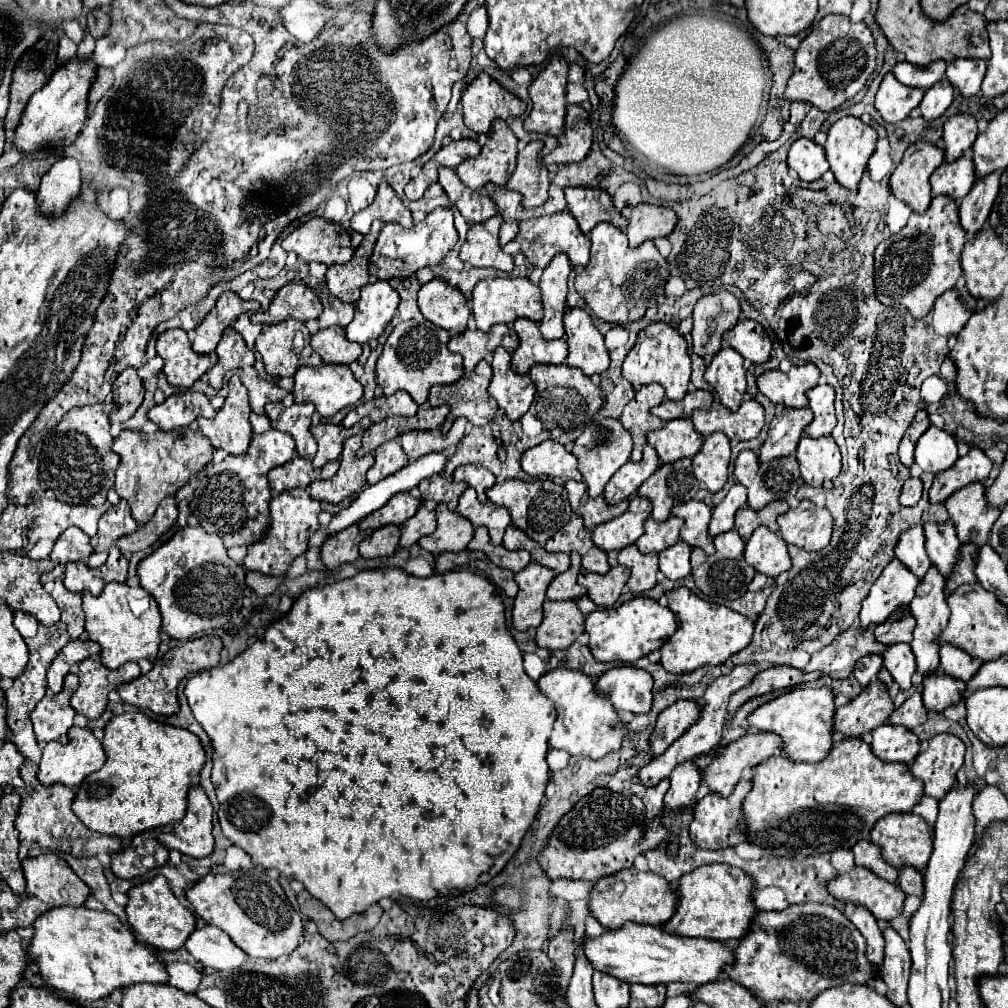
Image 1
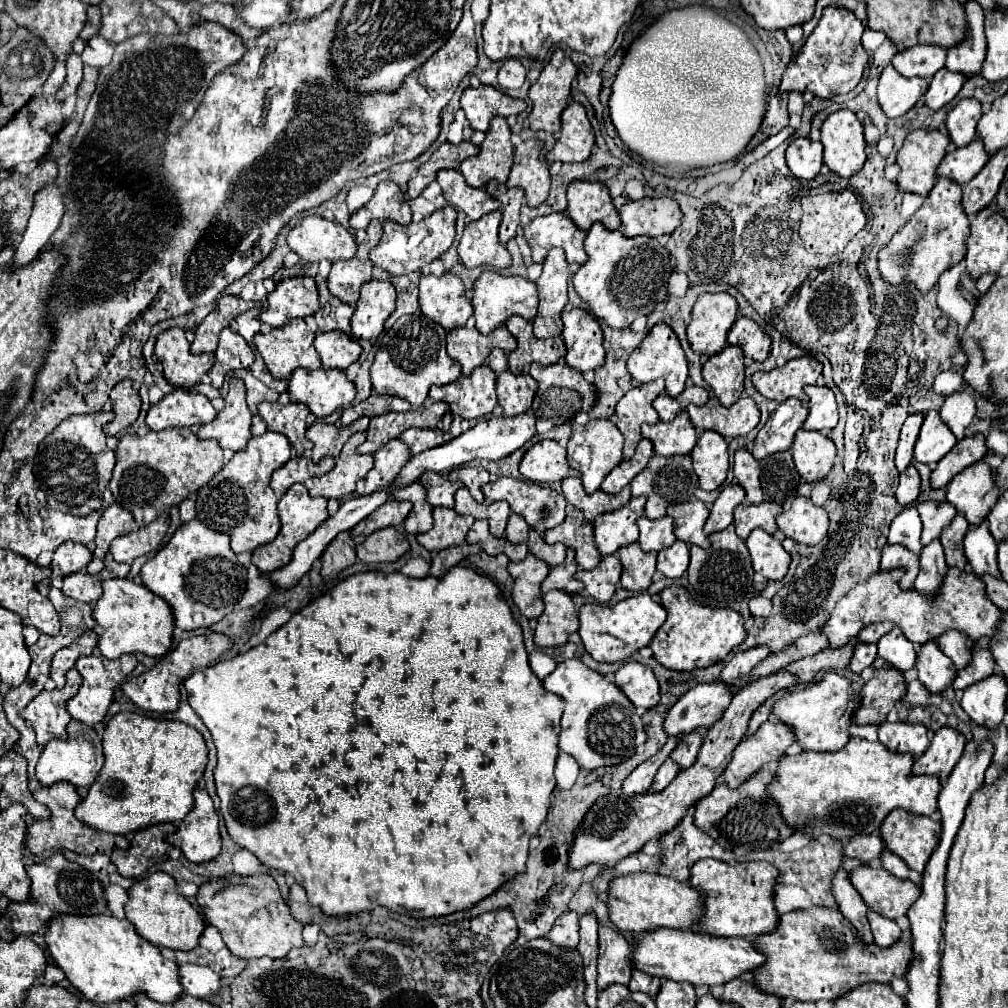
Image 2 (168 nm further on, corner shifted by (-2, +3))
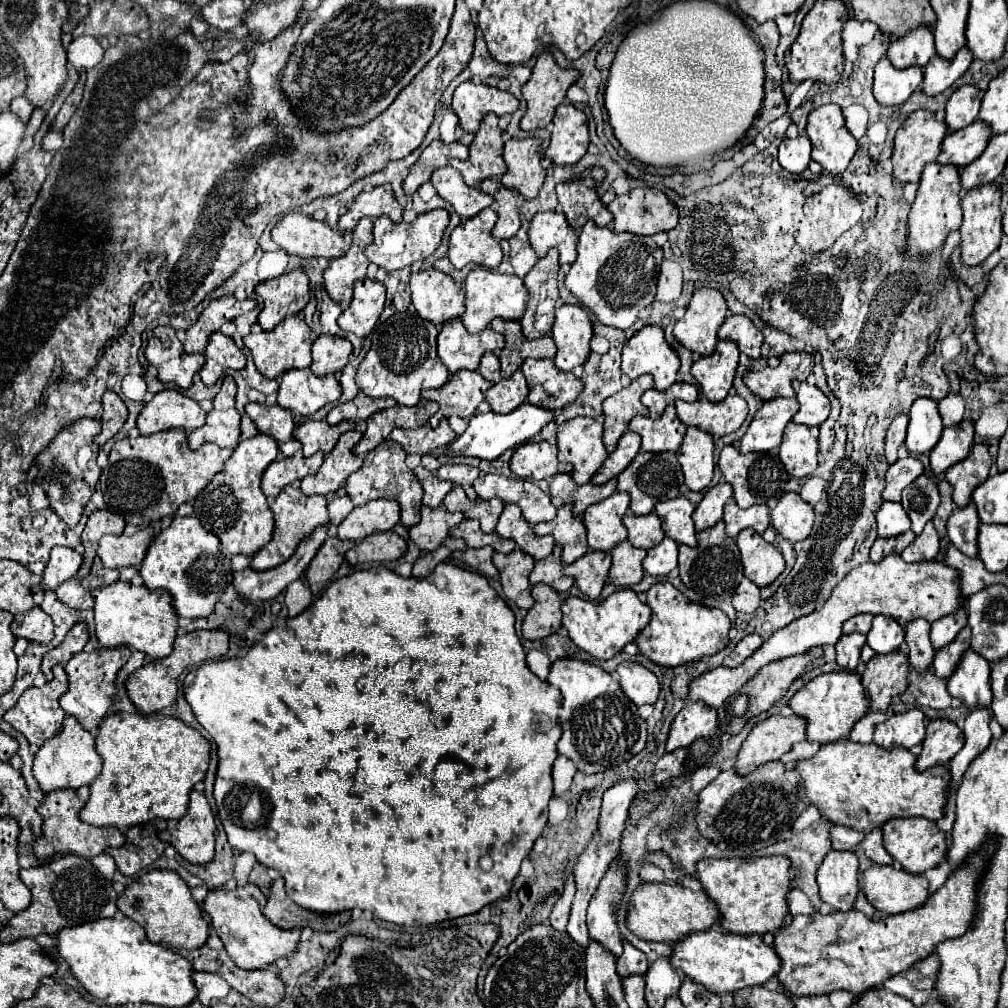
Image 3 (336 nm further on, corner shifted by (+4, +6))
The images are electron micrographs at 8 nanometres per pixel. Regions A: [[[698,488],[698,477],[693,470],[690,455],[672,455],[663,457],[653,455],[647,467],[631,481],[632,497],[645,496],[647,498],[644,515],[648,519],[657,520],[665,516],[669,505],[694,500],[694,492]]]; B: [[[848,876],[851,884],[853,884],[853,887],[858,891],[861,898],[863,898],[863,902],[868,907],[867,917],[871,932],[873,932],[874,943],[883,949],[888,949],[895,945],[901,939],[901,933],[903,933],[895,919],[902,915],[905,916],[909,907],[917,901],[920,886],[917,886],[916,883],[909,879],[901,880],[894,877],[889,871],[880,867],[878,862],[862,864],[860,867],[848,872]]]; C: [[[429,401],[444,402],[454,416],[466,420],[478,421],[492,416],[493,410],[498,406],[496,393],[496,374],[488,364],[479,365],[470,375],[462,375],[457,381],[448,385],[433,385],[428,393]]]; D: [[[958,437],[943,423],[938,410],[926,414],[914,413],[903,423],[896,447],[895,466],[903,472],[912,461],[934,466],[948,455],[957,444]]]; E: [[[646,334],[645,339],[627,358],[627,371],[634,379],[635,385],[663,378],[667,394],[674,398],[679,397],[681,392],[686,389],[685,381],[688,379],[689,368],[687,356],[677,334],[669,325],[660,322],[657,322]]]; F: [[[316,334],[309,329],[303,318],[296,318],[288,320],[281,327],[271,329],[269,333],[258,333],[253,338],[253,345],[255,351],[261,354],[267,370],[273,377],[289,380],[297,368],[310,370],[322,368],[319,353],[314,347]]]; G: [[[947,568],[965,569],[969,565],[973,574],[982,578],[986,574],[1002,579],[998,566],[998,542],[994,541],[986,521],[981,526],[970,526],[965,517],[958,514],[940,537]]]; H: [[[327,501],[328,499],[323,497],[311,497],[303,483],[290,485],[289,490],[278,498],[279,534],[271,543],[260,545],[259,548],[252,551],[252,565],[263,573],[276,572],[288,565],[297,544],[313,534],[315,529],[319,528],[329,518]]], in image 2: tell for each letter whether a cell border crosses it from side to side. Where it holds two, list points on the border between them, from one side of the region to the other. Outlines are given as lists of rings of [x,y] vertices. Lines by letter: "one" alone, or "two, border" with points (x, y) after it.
A: one
B: two, border (868, 910), (872, 909), (894, 920)
C: one
D: two, border (924, 414), (913, 447), (914, 459)
E: one
F: one
G: two, border (970, 526), (962, 540), (967, 561)
H: one

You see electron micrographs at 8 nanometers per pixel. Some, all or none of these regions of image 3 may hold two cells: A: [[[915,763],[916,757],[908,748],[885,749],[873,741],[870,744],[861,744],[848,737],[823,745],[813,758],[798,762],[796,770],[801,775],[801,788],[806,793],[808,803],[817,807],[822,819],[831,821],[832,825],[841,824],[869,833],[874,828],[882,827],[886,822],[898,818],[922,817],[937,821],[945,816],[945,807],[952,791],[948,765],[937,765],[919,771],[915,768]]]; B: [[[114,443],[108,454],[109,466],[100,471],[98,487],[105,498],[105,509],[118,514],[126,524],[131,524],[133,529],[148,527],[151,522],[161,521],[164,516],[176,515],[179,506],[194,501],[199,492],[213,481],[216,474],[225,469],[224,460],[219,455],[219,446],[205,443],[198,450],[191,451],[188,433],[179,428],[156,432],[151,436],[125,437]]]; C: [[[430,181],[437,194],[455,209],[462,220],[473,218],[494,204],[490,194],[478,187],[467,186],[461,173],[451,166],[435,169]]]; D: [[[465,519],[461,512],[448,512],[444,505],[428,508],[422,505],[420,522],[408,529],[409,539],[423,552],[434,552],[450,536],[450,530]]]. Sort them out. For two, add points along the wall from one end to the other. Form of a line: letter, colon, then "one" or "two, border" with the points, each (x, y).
A: one
B: one
C: one
D: one

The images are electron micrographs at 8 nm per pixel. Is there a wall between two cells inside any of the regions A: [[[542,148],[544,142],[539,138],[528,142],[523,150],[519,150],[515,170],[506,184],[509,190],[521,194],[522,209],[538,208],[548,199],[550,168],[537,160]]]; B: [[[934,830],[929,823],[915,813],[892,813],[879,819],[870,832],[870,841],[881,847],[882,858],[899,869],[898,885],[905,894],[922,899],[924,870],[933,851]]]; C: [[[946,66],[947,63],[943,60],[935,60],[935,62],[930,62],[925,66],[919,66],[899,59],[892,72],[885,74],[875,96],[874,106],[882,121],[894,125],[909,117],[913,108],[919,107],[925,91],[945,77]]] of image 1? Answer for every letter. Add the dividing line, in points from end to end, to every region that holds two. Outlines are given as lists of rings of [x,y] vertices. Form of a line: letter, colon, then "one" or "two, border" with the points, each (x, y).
A: one
B: two, border (899, 869), (903, 865), (911, 865), (923, 873)
C: two, border (892, 72), (900, 82), (919, 87), (924, 91)

